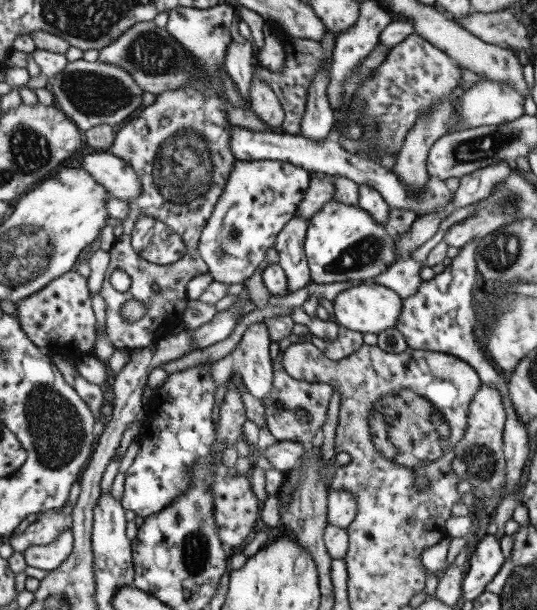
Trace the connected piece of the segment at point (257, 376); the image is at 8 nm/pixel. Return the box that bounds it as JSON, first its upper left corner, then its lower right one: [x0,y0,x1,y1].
[206,321,273,401]

